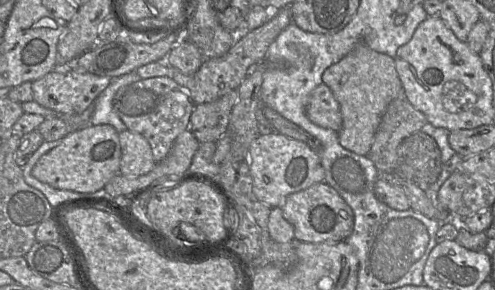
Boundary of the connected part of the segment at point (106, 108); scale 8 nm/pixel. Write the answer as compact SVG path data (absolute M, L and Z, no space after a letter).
M136 71L111 79L107 88L95 99L95 110L90 118L91 125L111 125L120 133L127 130L123 121L113 108L113 99L117 91L126 85L141 80Z

